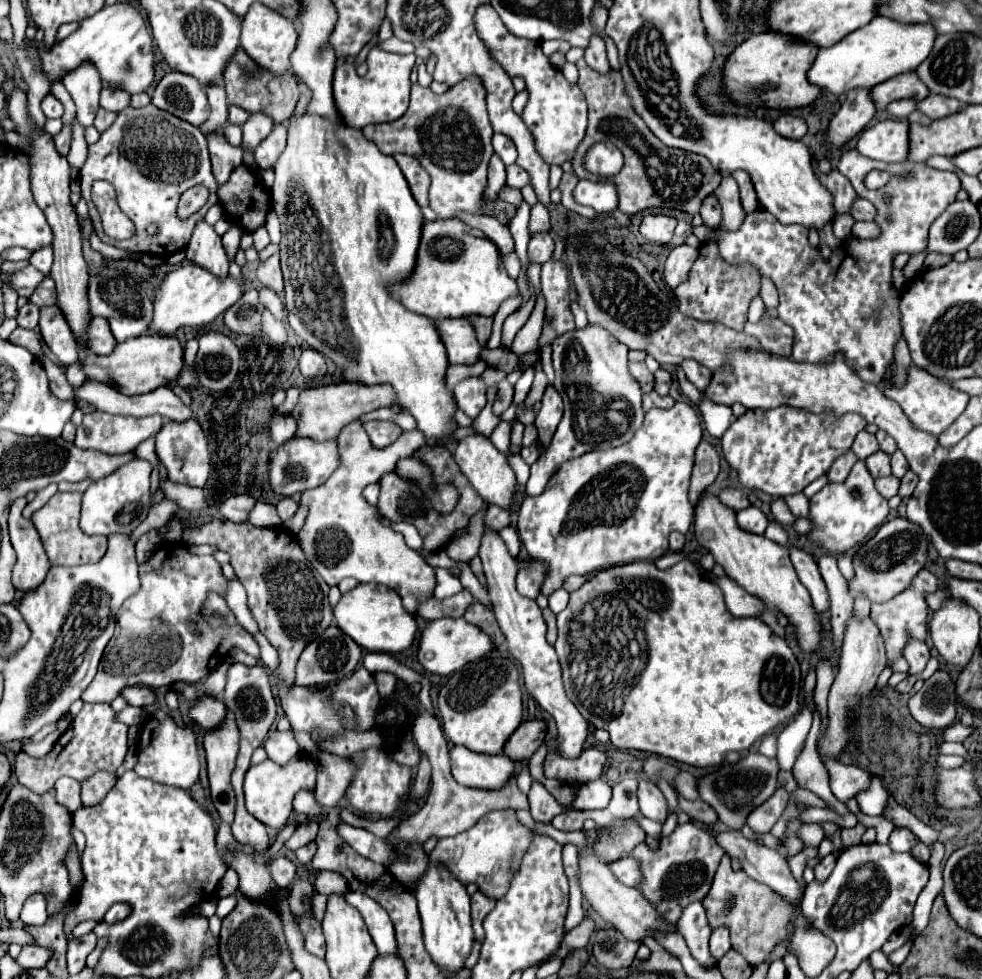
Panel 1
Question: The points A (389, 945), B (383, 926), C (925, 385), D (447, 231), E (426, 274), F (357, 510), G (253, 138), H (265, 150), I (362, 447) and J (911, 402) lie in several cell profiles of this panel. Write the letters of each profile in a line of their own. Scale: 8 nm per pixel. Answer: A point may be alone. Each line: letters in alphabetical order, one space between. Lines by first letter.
A B
C J
D E
F I
G
H

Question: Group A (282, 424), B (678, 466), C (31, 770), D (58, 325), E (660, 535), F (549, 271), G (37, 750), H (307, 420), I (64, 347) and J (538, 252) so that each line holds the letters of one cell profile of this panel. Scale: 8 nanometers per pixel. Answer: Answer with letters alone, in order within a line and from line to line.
A
B E
C
D I
F
G
H
J

